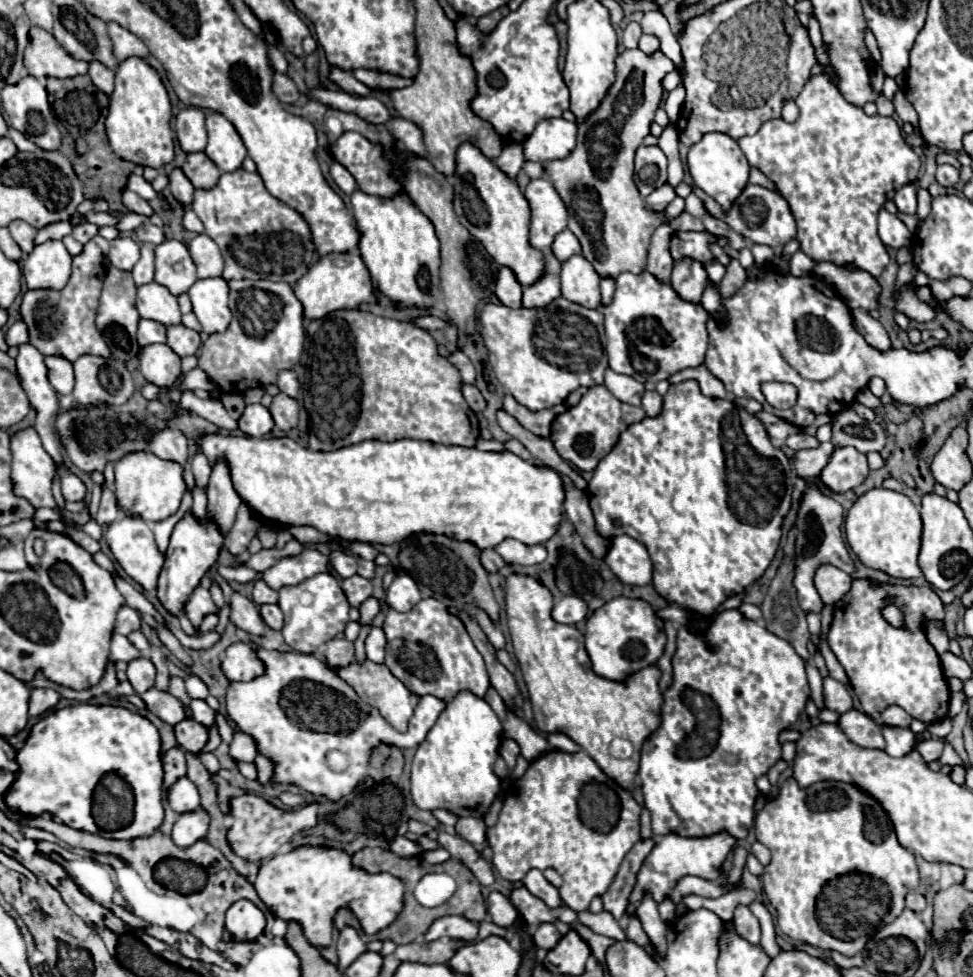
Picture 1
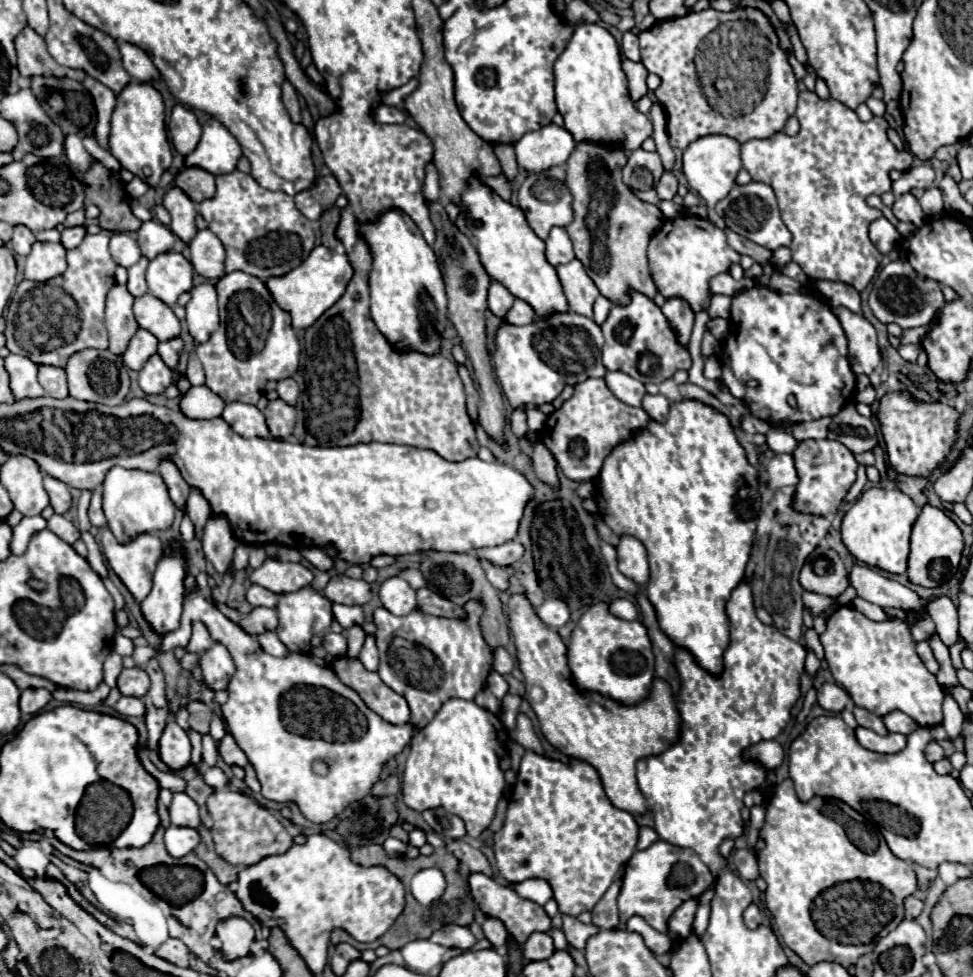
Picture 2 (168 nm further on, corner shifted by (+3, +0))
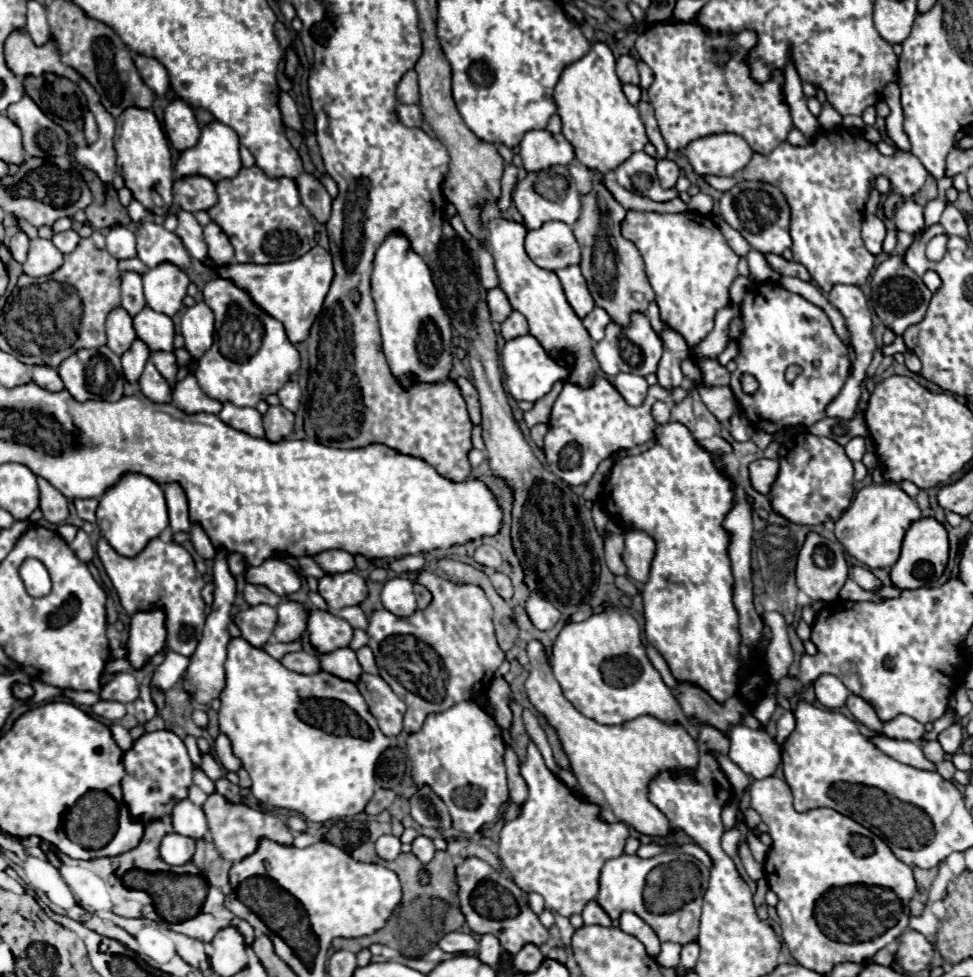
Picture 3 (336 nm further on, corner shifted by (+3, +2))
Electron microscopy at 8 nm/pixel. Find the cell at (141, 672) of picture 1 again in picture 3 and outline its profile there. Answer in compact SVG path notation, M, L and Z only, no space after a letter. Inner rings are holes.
M116 673L112 677L112 681L108 681L102 691L100 697L108 699L108 701L120 701L120 703L132 703L140 693L138 681L134 677L134 673Z

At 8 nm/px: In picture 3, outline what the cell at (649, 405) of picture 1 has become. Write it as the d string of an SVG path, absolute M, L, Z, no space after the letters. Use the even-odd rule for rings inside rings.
M656 401L656 403L652 405L652 417L654 417L656 423L660 423L660 425L668 423L668 421L670 421L670 409L666 407L666 403Z

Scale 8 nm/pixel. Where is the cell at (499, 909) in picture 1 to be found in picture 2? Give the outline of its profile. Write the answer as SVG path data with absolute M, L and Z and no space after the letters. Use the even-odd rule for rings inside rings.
M488 917L488 919L484 921L482 929L484 929L486 939L492 943L492 949L498 949L498 947L504 947L504 945L506 945L506 941L508 941L508 931L506 931L506 927L504 927L498 919L490 919L490 917Z

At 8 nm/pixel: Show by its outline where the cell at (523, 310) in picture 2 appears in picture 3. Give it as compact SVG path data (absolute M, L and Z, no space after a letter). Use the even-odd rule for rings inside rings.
M512 311L510 317L502 323L502 337L514 339L516 335L526 335L528 333L528 321L520 311Z

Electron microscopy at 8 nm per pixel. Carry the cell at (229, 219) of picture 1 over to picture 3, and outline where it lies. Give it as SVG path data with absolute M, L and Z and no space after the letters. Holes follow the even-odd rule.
M256 165L240 169L236 177L216 183L218 203L208 209L208 215L228 235L234 247L236 263L286 263L308 253L316 241L316 229L308 209L302 205L296 181L268 179Z

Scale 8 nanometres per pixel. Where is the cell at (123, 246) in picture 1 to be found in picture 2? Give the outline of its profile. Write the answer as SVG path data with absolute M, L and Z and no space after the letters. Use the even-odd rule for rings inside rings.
M114 233L110 237L110 255L122 267L130 267L142 257L138 243L128 233Z

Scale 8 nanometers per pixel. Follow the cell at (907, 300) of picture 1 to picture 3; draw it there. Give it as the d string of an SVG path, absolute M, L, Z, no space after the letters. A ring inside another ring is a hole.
M890 255L882 261L872 275L872 305L878 319L890 327L896 335L902 335L910 325L916 325L924 319L926 309L930 305L932 291L924 285L922 277L918 277L900 255Z

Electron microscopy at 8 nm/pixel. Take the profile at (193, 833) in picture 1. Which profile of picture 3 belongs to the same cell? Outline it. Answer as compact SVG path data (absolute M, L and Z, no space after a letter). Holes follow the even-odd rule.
M172 831L162 839L160 857L168 865L184 865L192 859L194 849L196 849L196 841L192 837L184 837L184 835Z

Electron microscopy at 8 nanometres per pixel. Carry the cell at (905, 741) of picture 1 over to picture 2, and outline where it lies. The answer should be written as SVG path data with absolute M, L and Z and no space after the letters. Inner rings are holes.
M854 707L852 713L854 713L854 717L856 717L856 721L858 721L860 727L872 729L872 731L876 731L878 735L886 735L886 733L888 733L886 727L884 727L884 723L882 723L882 717L878 717L878 715L862 709L862 707Z

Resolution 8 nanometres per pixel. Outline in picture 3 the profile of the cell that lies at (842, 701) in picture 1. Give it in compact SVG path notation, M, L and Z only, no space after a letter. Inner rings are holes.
M820 675L820 679L816 679L814 683L814 691L816 691L816 699L828 709L842 707L850 695L846 685L834 675Z

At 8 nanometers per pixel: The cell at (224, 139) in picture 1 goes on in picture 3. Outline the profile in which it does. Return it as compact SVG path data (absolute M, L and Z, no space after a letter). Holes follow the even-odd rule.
M212 121L202 129L202 135L198 139L198 143L186 151L182 151L180 159L174 165L174 179L180 177L188 177L188 175L204 175L210 181L220 181L220 179L228 179L234 177L240 171L240 153L238 153L238 135L224 123L220 121Z

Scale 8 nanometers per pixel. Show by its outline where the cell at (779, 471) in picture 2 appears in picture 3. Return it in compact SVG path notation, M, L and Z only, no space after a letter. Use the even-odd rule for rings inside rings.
M758 459L750 465L750 479L754 489L760 493L770 493L776 477L778 477L778 461L776 459Z

